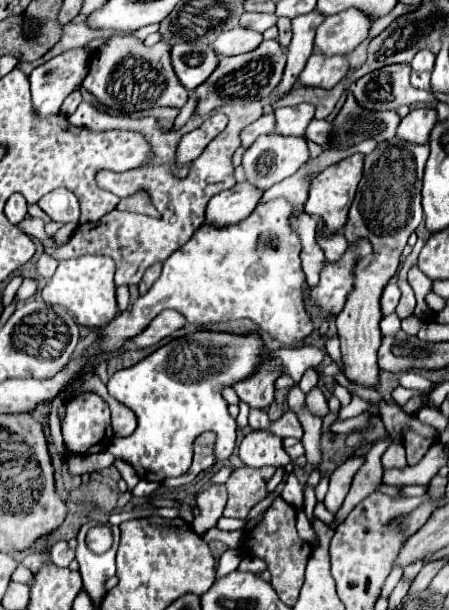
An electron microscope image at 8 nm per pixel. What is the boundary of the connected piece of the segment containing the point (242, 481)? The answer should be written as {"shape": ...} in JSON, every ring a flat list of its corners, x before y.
{"shape":[[241,466,241,468,235,468,229,476,229,480,225,482,229,500,227,500,223,516,241,518,241,520,249,522,251,508,271,494,267,490,267,482,271,480,273,474,275,474,273,466,263,466,263,468]]}

